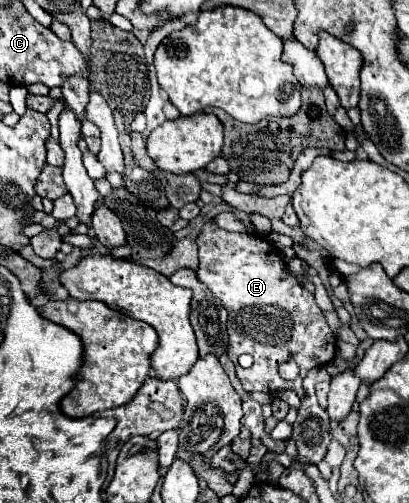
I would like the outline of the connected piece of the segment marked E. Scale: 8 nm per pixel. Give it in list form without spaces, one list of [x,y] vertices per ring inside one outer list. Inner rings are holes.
[[[206,223],[198,235],[198,279],[222,301],[228,311],[230,349],[228,357],[236,365],[236,375],[242,381],[244,391],[264,391],[276,395],[280,391],[294,391],[304,397],[302,379],[318,365],[326,365],[336,355],[336,339],[326,323],[324,313],[296,277],[286,271],[286,263],[278,255],[278,249],[264,237],[250,233],[230,233],[218,229],[214,223]],[[248,353],[254,357],[250,369],[238,365],[238,357]],[[286,361],[296,361],[300,373],[294,381],[282,379],[278,367]]]

